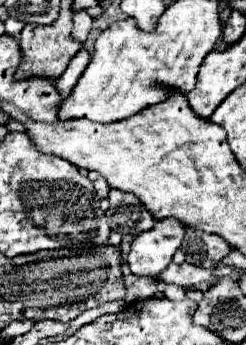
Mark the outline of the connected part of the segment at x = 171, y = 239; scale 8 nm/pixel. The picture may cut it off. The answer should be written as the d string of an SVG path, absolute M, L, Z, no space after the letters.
M178 219L156 221L150 231L140 233L128 255L128 267L134 275L154 277L168 267L172 255L180 249L184 239L184 225Z

